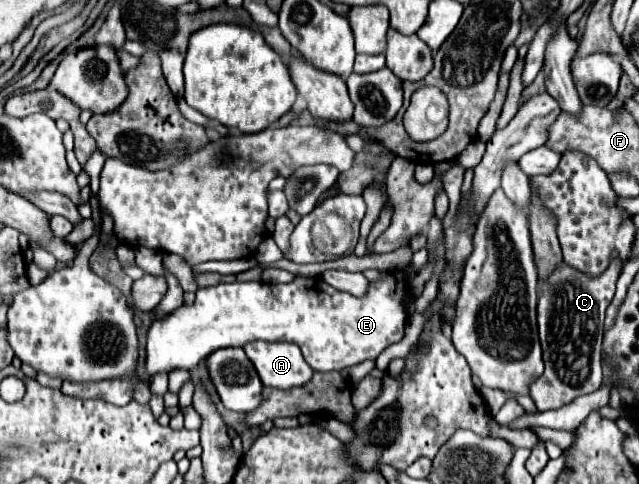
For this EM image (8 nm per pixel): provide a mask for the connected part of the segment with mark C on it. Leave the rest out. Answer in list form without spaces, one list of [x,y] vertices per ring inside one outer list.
[[[611,257],[611,265],[607,271],[603,271],[599,277],[587,277],[585,273],[579,273],[579,269],[569,269],[567,263],[561,263],[555,267],[555,271],[547,277],[547,281],[539,281],[539,299],[537,299],[537,319],[539,319],[539,339],[543,347],[543,361],[545,361],[545,373],[531,383],[529,393],[535,401],[539,411],[559,409],[567,403],[571,403],[579,395],[593,393],[601,387],[601,341],[603,341],[603,319],[605,309],[611,303],[615,295],[615,283],[623,269],[623,261],[619,257]]]

